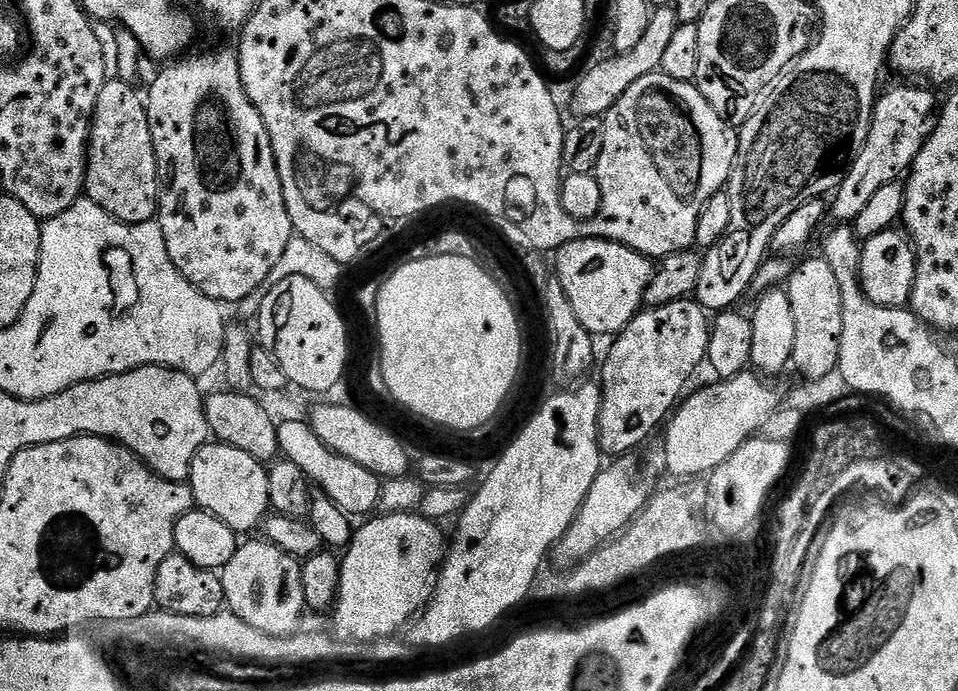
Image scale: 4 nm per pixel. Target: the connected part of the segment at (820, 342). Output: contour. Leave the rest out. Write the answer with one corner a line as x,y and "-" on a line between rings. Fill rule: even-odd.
823,258
804,260
793,267
786,281
786,291
794,313
792,364
805,376
805,381
818,381
840,366
842,294
838,291
838,282

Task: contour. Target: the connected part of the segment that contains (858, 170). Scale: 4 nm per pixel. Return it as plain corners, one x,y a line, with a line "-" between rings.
904,82
908,84
896,84
889,92
879,93
876,108
872,111
870,122
870,134
866,134
866,146
862,146
862,154
854,158
854,166
846,174
846,178
840,183
830,200
830,216
836,222
855,222
858,214
862,214
863,208
868,205
870,198
874,198
875,192
882,190
882,186
890,186
890,182
900,180
911,169
912,163
918,158
922,146
930,138
930,134
936,129
938,119
938,100
931,92
933,89
919,88
919,83

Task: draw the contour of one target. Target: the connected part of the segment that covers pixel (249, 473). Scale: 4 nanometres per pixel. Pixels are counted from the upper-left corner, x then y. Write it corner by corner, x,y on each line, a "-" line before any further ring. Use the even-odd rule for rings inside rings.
209,442
196,451
190,477
192,499
203,511
209,512
232,528
237,534
248,532
251,528
259,529
270,512
270,486
268,485
268,468
261,461
250,458
246,450
238,450
229,444

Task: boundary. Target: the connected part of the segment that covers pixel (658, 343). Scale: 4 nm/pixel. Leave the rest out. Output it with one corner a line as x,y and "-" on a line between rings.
689,298
657,308
645,307
609,343
613,344
598,377
602,385
600,451
605,457
635,453
635,448
642,447
652,431
671,417
685,395
684,387
707,361
711,333
709,313

